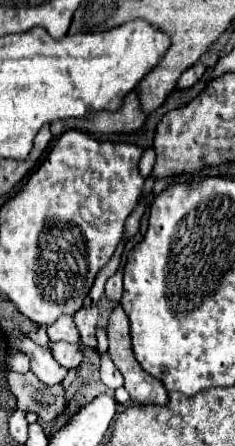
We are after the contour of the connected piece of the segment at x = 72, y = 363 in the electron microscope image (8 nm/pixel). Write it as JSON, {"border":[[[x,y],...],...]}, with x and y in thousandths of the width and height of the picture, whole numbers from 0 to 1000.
{"border":[[[238,767],[238,771],[213,771],[213,789],[221,789],[230,807],[272,825],[332,825],[340,812],[357,807],[357,794],[332,771]]]}

